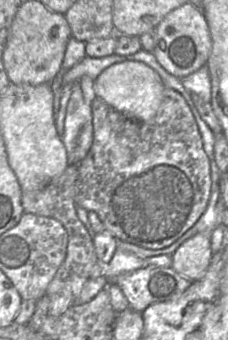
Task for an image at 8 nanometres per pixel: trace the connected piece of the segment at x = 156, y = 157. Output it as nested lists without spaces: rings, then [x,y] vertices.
[[[166,86],[161,105],[156,115],[148,122],[139,122],[126,117],[97,96],[94,98],[91,107],[93,140],[86,156],[77,164],[73,201],[76,206],[96,212],[105,229],[116,239],[148,249],[163,249],[170,246],[198,222],[208,206],[211,195],[210,162],[204,151],[202,137],[189,105],[180,93]]]

